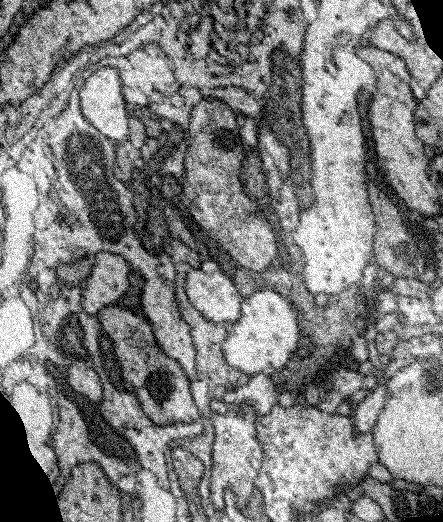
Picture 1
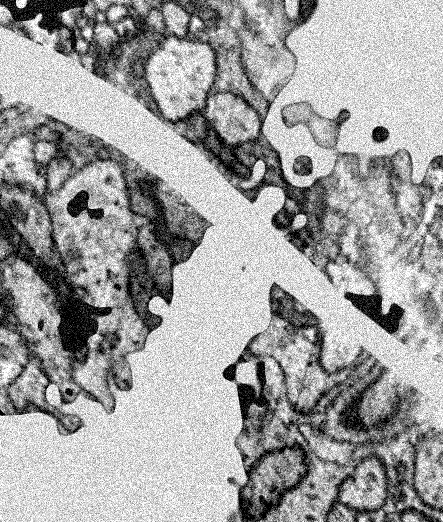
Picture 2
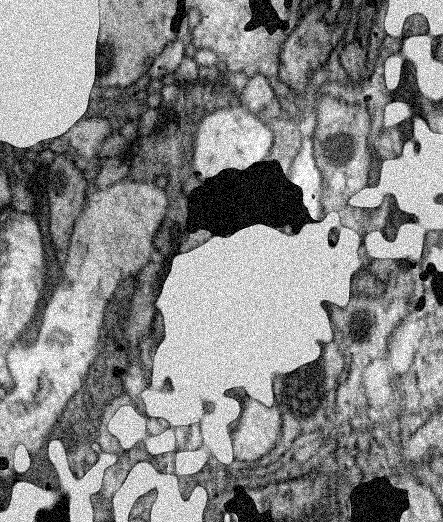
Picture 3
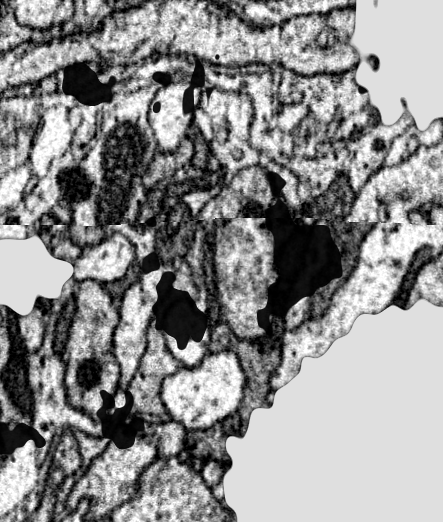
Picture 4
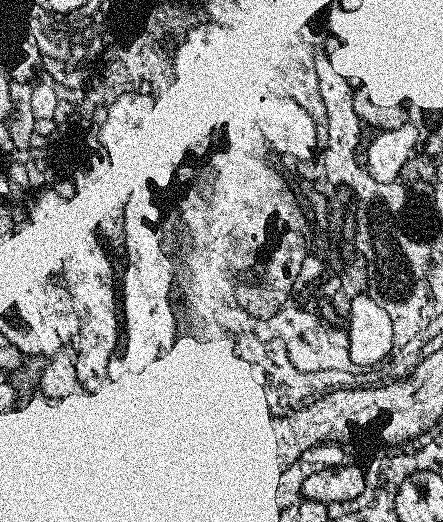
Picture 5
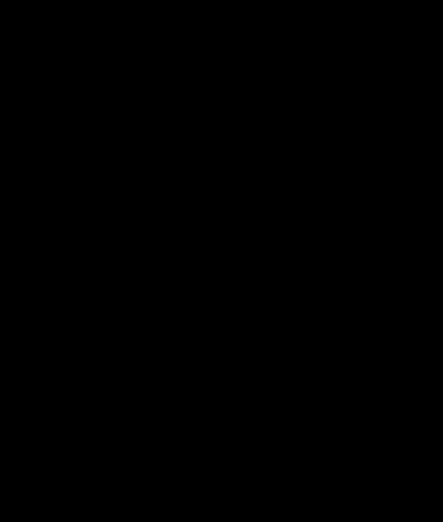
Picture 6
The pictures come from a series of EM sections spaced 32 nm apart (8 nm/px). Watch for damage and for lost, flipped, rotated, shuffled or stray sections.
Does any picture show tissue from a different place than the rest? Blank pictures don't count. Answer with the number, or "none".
none

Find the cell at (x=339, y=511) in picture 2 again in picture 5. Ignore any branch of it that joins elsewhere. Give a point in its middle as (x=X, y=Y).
(x=314, y=521)

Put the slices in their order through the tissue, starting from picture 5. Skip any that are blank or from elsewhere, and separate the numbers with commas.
5, 4, 1, 3, 2

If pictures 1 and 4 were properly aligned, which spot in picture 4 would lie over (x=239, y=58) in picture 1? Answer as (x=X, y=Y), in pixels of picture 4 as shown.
(x=311, y=154)

